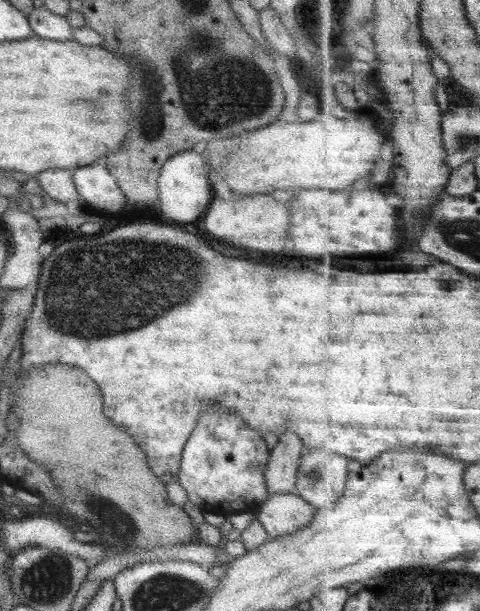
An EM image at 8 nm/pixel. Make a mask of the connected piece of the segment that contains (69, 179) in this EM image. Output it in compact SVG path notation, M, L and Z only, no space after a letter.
M51 169L43 171L36 175L39 179L39 185L54 200L66 204L68 201L77 199L80 195L77 193L73 184L73 171L65 169Z

